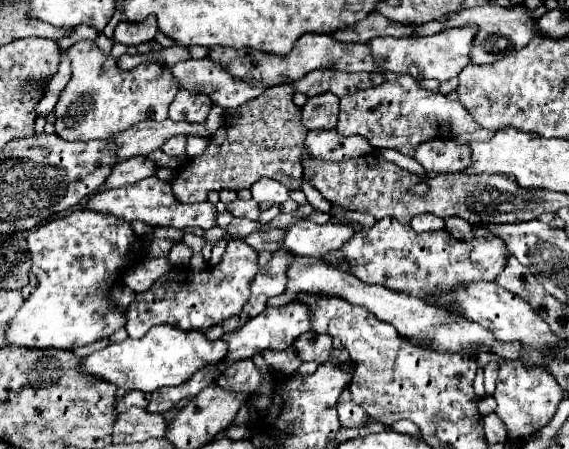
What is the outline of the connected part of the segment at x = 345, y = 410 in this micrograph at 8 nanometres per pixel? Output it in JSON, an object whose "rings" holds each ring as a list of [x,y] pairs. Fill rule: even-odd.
{"rings":[[[345,389],[343,395],[339,397],[337,411],[339,411],[339,421],[341,421],[341,425],[345,425],[345,427],[359,427],[361,423],[371,421],[367,415],[363,415],[361,407],[355,407],[349,389]]]}

